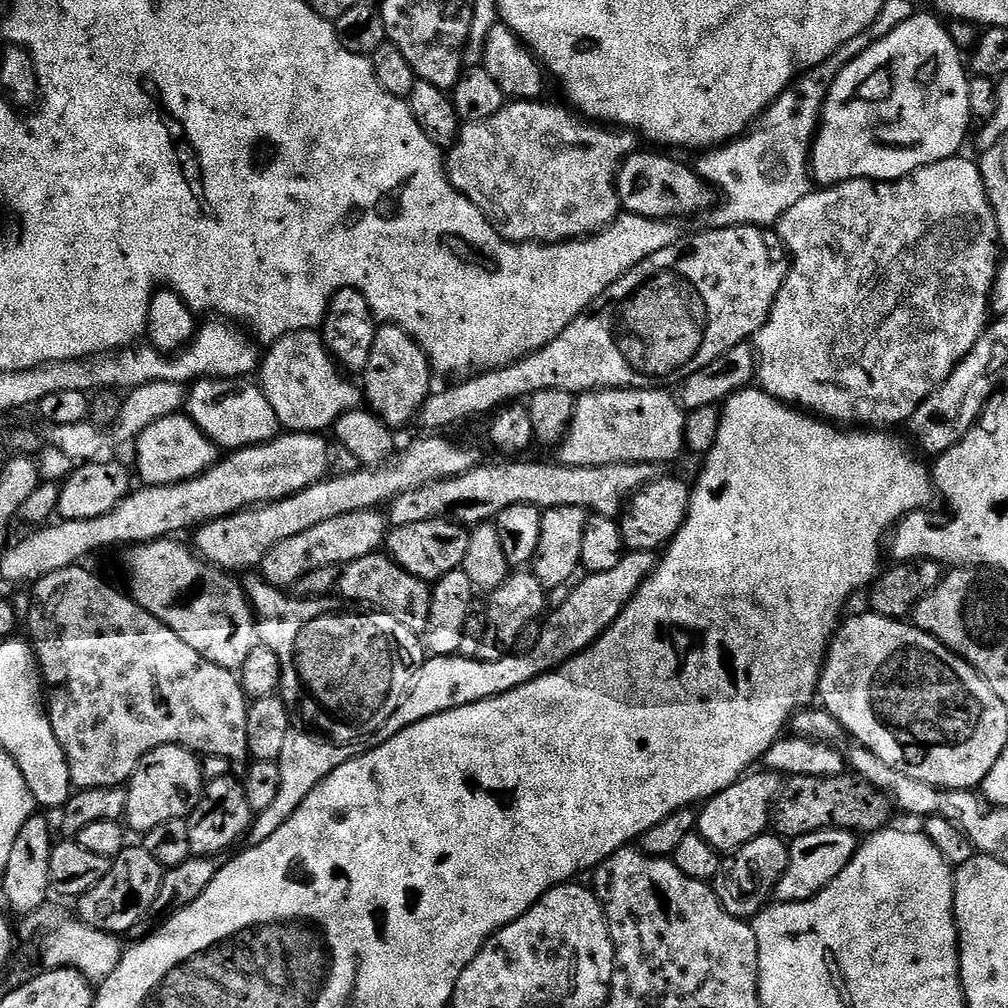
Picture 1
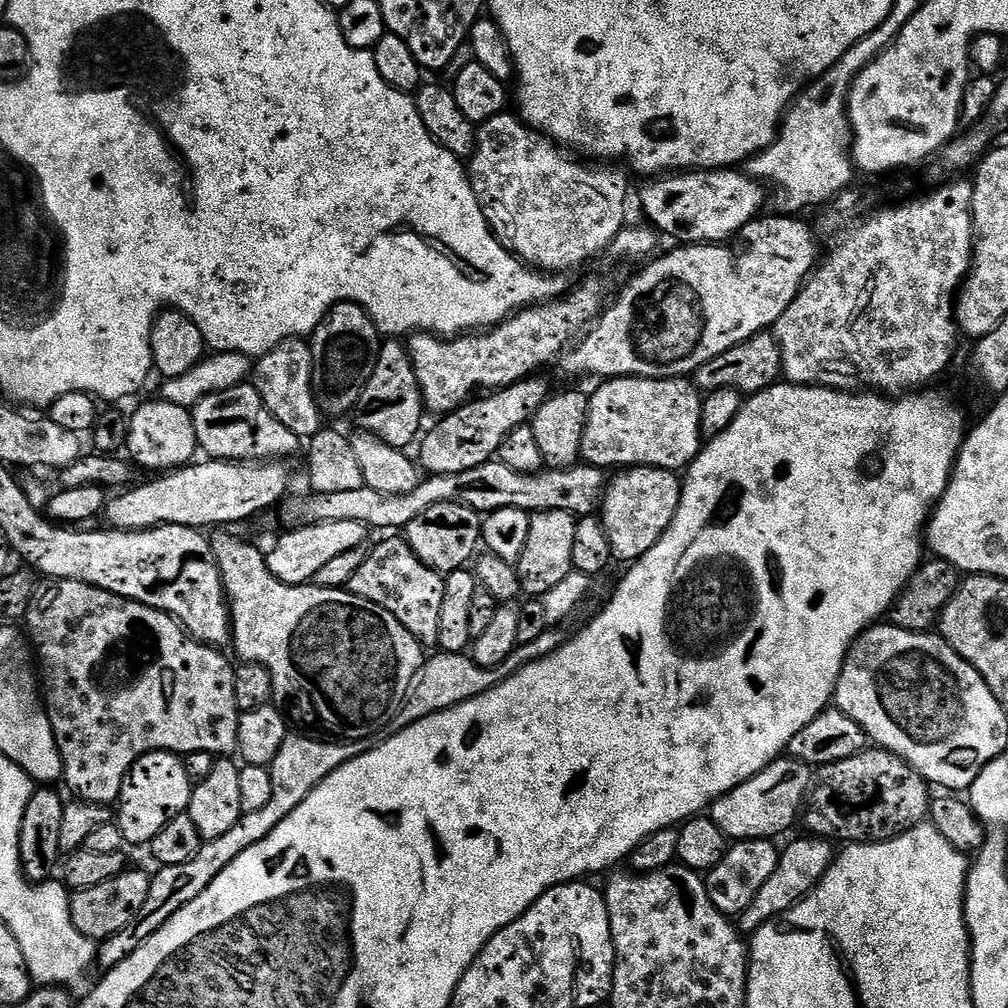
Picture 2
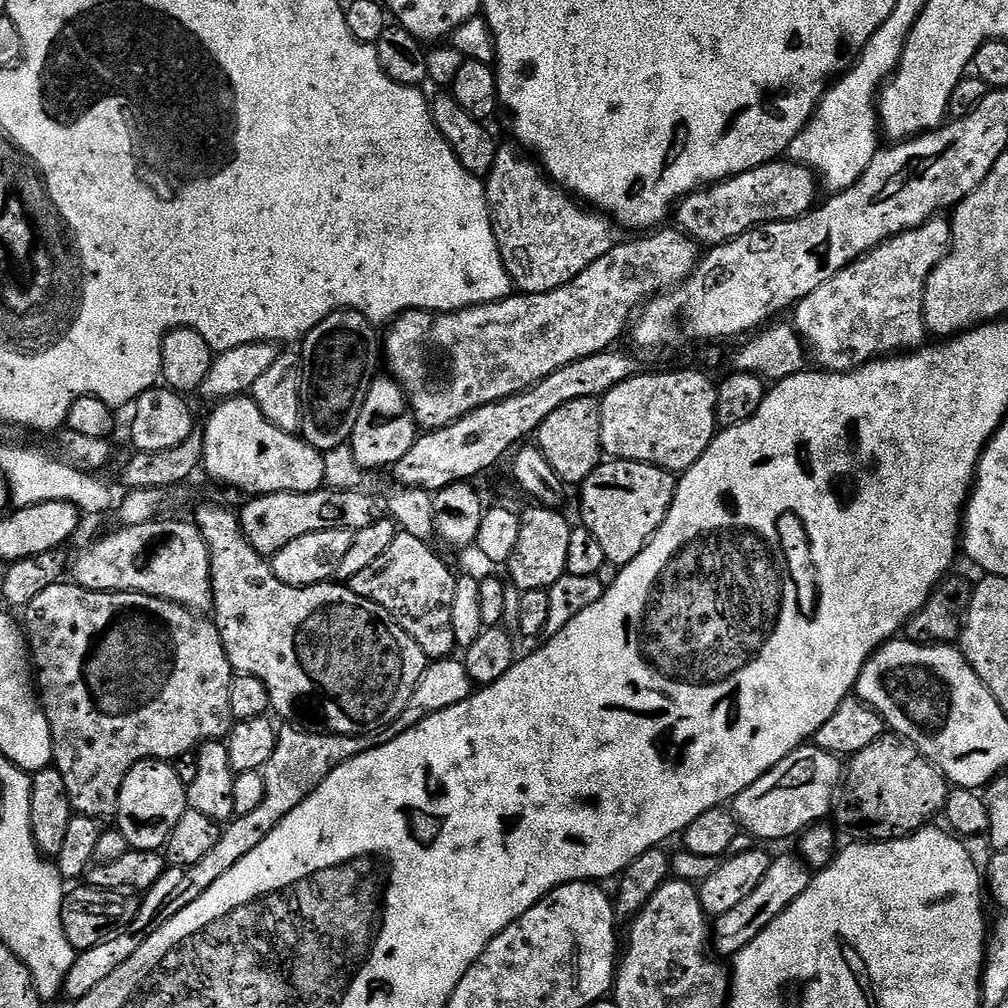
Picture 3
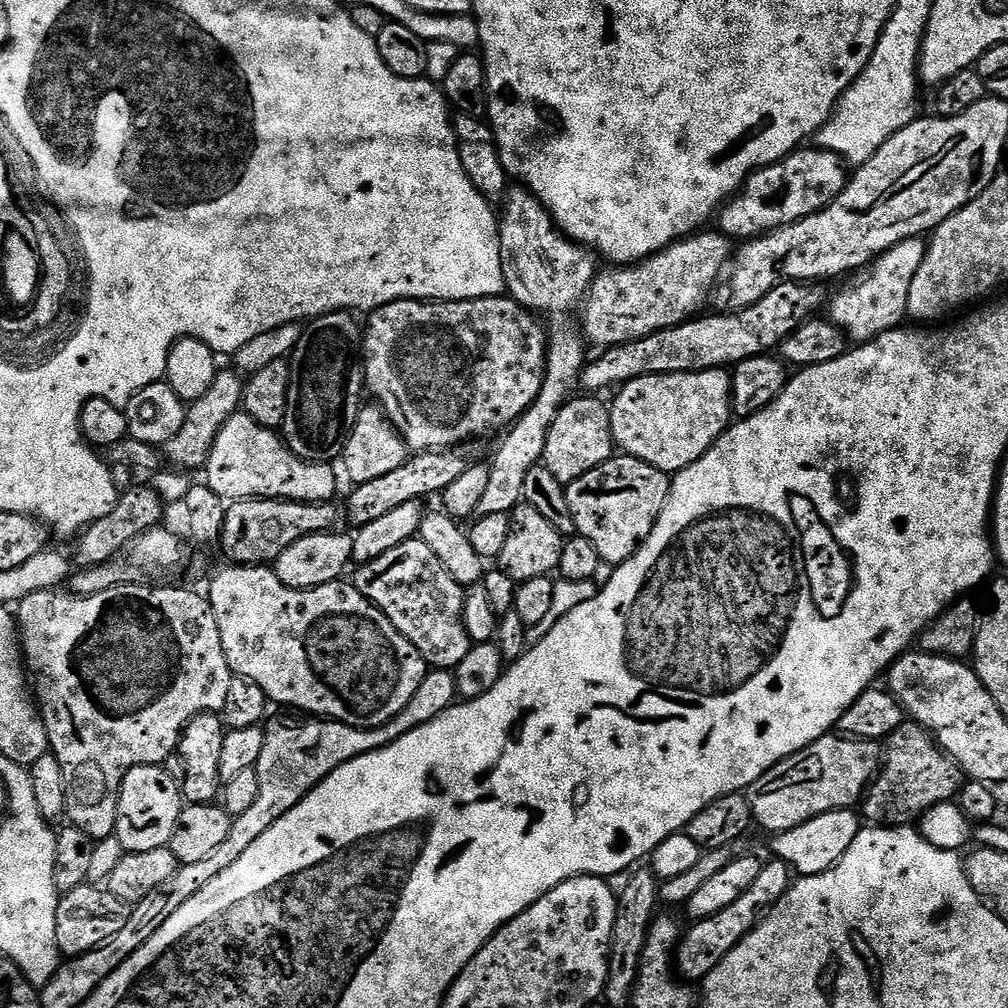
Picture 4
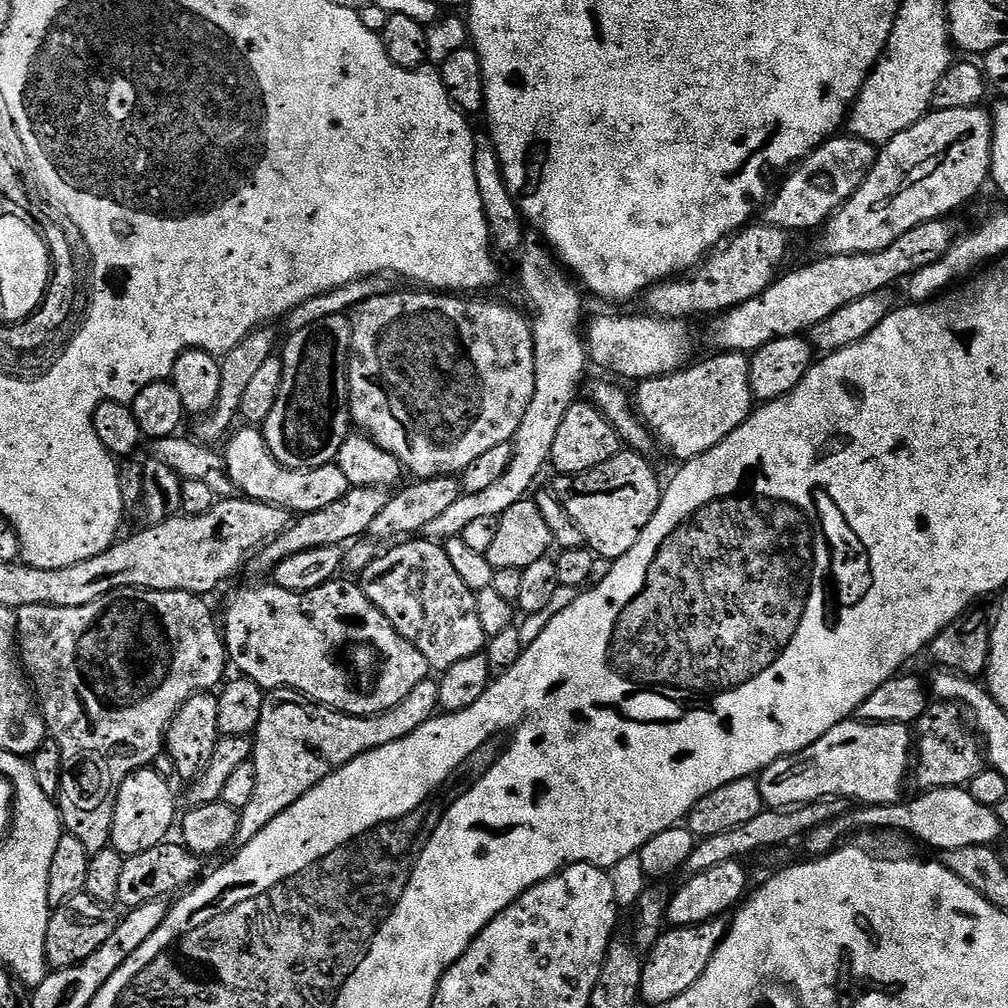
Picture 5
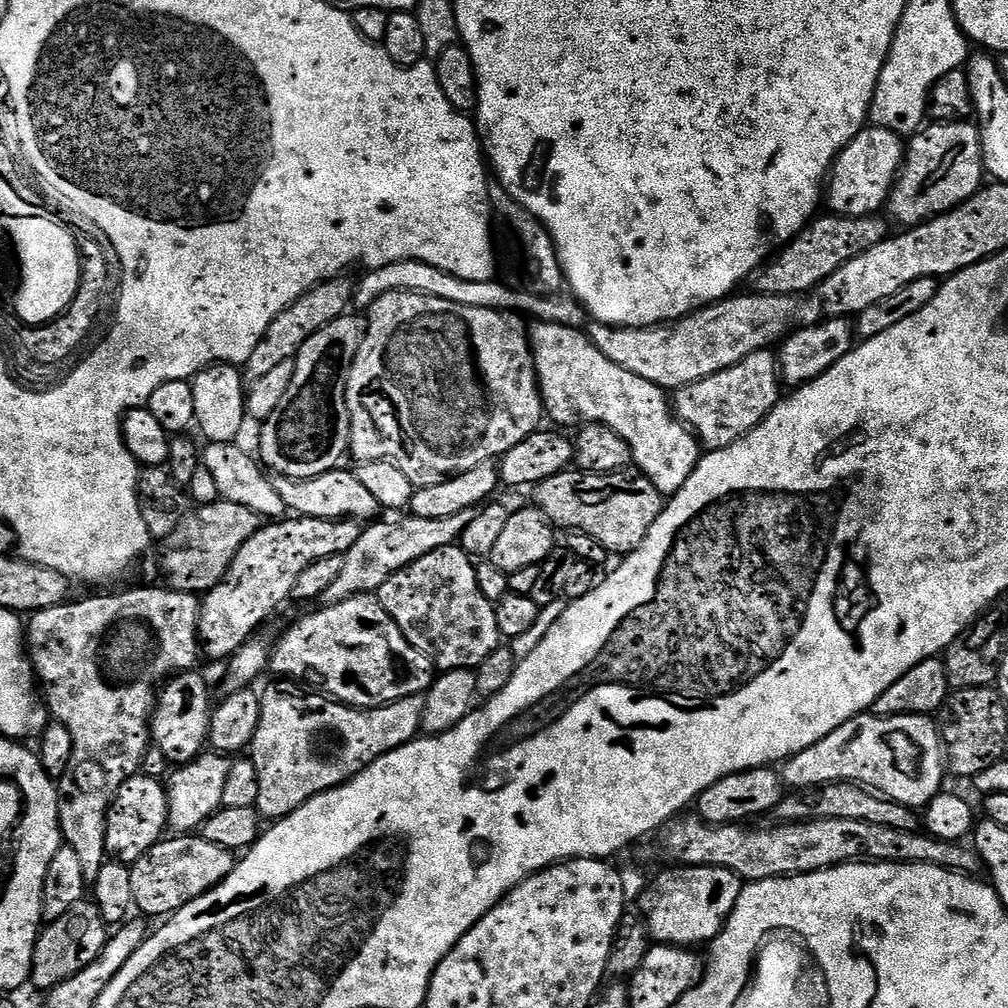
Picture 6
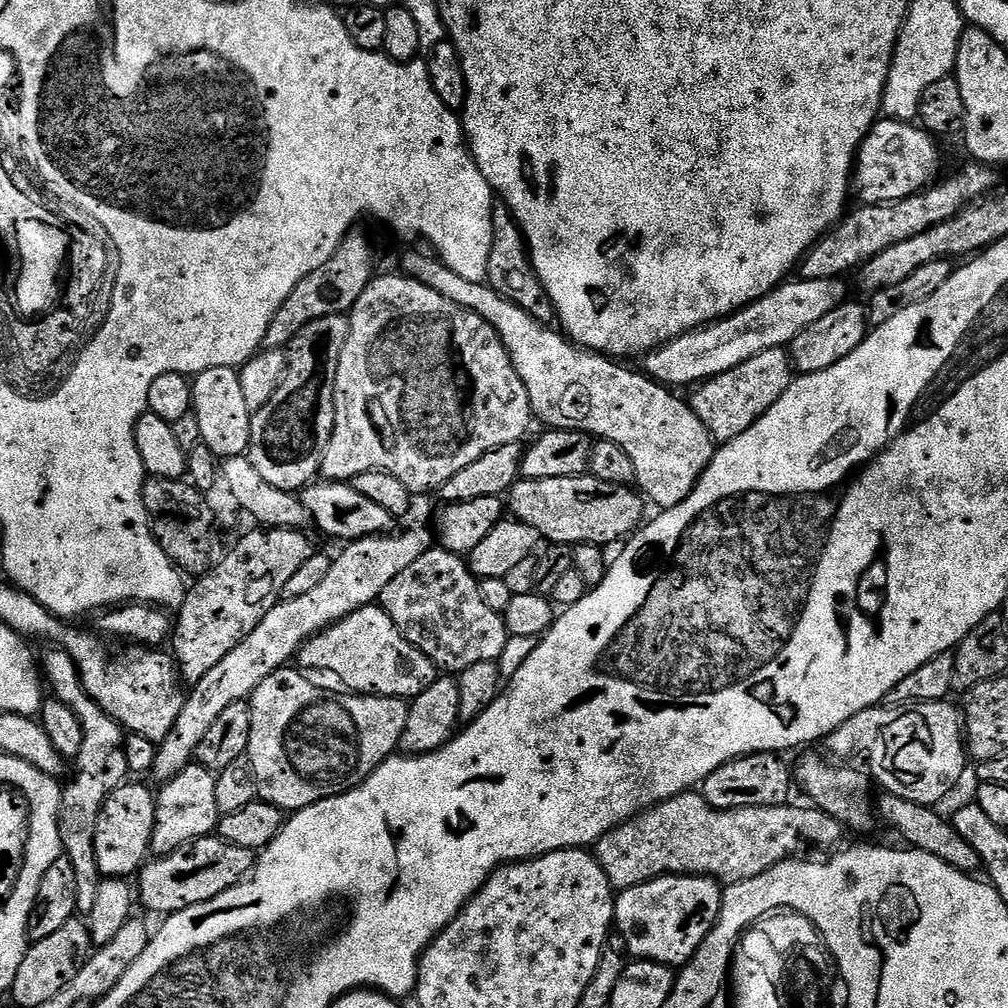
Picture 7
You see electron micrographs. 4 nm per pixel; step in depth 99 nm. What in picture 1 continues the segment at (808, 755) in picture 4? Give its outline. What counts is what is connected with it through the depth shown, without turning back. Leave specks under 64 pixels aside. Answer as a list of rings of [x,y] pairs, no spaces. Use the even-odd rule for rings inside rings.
[[[753,771],[736,780],[699,809],[695,831],[699,832],[702,838],[706,838],[706,842],[710,842],[710,846],[714,846],[716,852],[734,853],[746,842],[765,835],[769,831],[770,809],[780,795],[782,780],[775,772],[759,771]]]

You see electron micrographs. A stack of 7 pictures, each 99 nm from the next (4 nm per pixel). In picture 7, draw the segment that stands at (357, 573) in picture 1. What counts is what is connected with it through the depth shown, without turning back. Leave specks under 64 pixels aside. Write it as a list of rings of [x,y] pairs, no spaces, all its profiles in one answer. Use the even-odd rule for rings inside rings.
[[[442,547],[429,548],[426,554],[422,554],[422,558],[418,558],[418,562],[406,566],[406,570],[402,570],[402,574],[398,574],[398,578],[394,578],[394,582],[390,582],[386,590],[382,590],[378,604],[392,619],[394,626],[398,626],[400,633],[415,648],[422,650],[426,658],[434,661],[437,669],[445,673],[459,674],[478,663],[496,662],[506,648],[509,635],[503,615],[486,606],[480,593],[480,580],[472,575],[465,557],[455,552],[447,552]]]

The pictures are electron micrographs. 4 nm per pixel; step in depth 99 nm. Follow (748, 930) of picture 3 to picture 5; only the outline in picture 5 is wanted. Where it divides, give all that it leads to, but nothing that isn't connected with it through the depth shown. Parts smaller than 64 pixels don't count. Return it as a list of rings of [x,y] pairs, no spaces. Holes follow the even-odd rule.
[[[721,918],[707,920],[694,928],[669,927],[658,938],[658,942],[647,953],[642,970],[642,986],[640,998],[645,1005],[660,1004],[667,1006],[674,998],[686,994],[702,974],[706,974],[706,966],[710,966],[710,958],[714,958],[714,950],[723,942],[728,932],[729,921]]]

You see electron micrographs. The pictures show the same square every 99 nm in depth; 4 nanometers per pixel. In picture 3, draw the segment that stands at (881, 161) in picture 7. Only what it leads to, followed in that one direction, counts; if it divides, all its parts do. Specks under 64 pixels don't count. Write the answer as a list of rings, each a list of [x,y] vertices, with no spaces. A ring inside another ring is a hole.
[[[781,158],[691,192],[676,205],[674,224],[697,244],[715,246],[738,238],[751,228],[759,228],[761,224],[797,220],[817,207],[819,192],[822,192],[822,185],[813,169]]]

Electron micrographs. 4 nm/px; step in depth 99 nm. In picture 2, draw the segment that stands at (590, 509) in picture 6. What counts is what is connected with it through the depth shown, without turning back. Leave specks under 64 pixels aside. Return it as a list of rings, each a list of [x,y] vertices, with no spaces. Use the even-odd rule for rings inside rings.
[[[647,466],[625,468],[617,471],[613,476],[616,477],[613,480],[611,477],[607,481],[604,495],[600,501],[598,515],[602,526],[606,530],[606,538],[610,538],[613,557],[617,561],[628,560],[627,562],[635,562],[641,560],[658,543],[662,538],[662,534],[666,534],[666,530],[674,522],[674,514],[680,505],[682,480],[675,471]]]

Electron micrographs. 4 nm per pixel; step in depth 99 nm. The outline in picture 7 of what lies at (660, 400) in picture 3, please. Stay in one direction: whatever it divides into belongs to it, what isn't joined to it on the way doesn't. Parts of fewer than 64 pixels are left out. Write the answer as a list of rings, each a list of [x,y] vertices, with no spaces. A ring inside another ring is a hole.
[[[771,348],[742,362],[742,366],[734,366],[734,370],[726,370],[726,374],[703,381],[693,391],[697,392],[690,396],[690,403],[698,418],[702,418],[706,430],[710,430],[713,441],[727,442],[750,430],[750,426],[754,426],[754,422],[758,422],[758,418],[786,394],[793,379],[791,355],[784,348]]]

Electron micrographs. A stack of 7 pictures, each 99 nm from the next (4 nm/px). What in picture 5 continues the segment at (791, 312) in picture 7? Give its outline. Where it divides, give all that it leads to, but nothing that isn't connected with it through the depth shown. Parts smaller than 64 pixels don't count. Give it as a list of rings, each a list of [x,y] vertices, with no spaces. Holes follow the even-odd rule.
[[[600,316],[586,328],[585,343],[589,361],[620,378],[639,382],[672,373],[693,363],[692,332],[683,320],[666,320],[659,316]]]

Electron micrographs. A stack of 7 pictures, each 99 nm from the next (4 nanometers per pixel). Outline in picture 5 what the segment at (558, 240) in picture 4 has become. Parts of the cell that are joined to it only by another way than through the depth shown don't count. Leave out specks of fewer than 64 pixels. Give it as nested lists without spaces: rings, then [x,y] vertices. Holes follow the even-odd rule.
[[[531,244],[519,253],[518,259],[520,288],[532,307],[530,323],[534,338],[534,398],[530,398],[530,406],[526,406],[522,426],[518,426],[516,431],[514,455],[506,474],[502,474],[498,482],[486,486],[486,490],[478,490],[478,494],[462,494],[458,502],[454,502],[454,506],[449,506],[435,522],[430,522],[430,526],[424,528],[423,535],[429,540],[447,542],[463,537],[470,522],[475,522],[478,518],[498,518],[503,512],[510,510],[514,502],[525,499],[533,491],[532,483],[539,478],[544,467],[549,467],[554,437],[562,426],[566,410],[577,403],[576,391],[580,388],[584,371],[590,368],[588,346],[582,331],[586,317],[584,318],[584,300],[580,297],[581,289],[547,247],[544,249]]]

